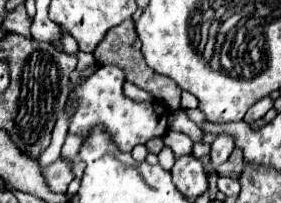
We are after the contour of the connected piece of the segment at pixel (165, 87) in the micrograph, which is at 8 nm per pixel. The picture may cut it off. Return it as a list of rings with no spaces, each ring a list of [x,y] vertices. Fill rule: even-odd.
[[[132,18],[125,20],[125,23],[117,25],[117,27],[113,27],[113,29],[109,29],[107,35],[105,35],[105,39],[101,39],[101,43],[95,47],[93,55],[95,55],[95,59],[97,59],[99,65],[109,65],[109,63],[117,65],[117,67],[125,73],[125,79],[127,79],[129,83],[133,83],[133,85],[137,85],[137,87],[153,93],[155,99],[157,99],[159,103],[163,103],[167,109],[177,111],[177,109],[181,107],[181,105],[179,105],[181,89],[177,87],[177,83],[173,83],[169,77],[163,77],[161,73],[157,73],[157,71],[153,71],[151,67],[147,67],[147,63],[145,63],[145,59],[143,59],[143,55],[141,55],[141,41],[137,39],[134,20]]]

